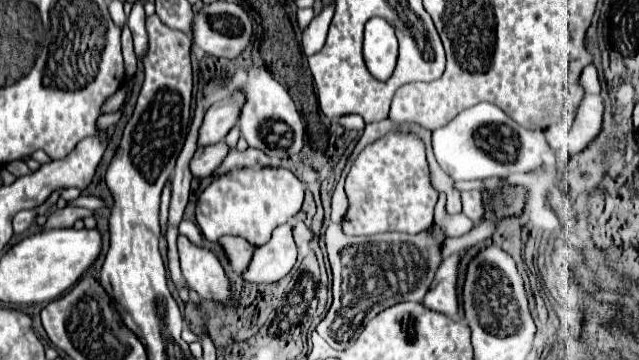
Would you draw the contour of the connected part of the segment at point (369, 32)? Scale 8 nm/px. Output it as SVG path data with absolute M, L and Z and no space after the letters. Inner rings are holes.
M370 18L364 30L364 60L378 80L390 78L398 56L398 42L384 18Z

